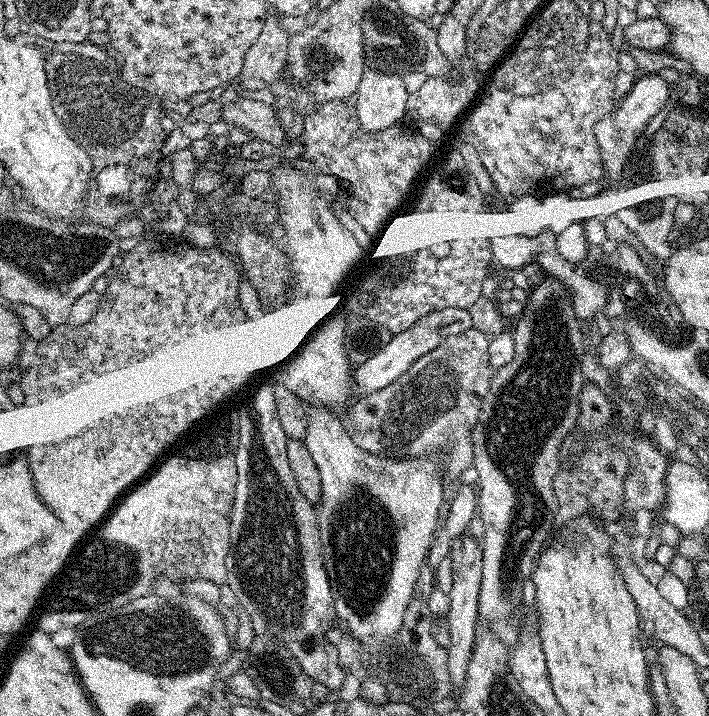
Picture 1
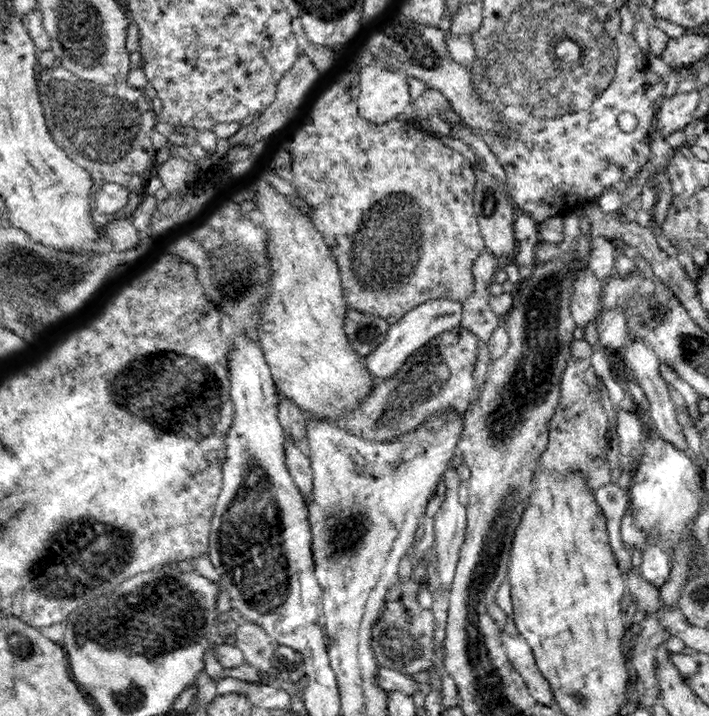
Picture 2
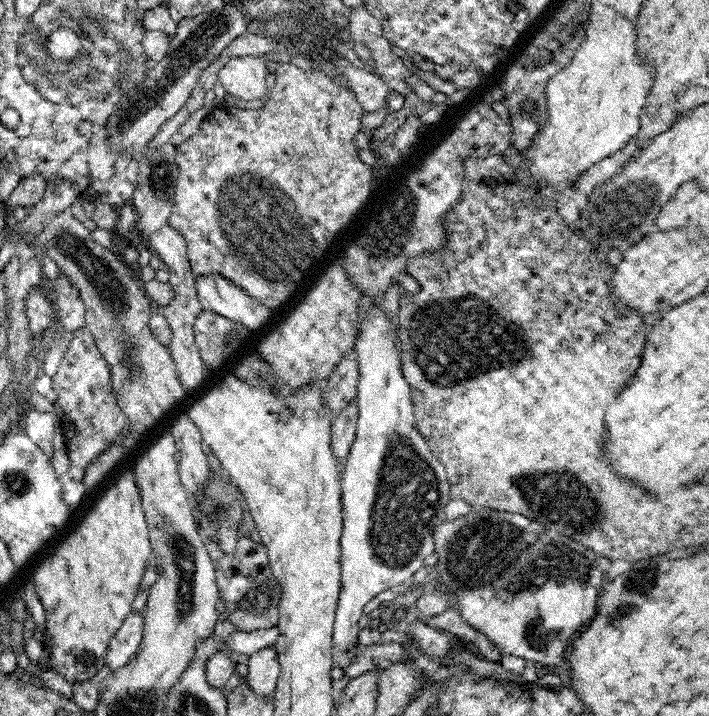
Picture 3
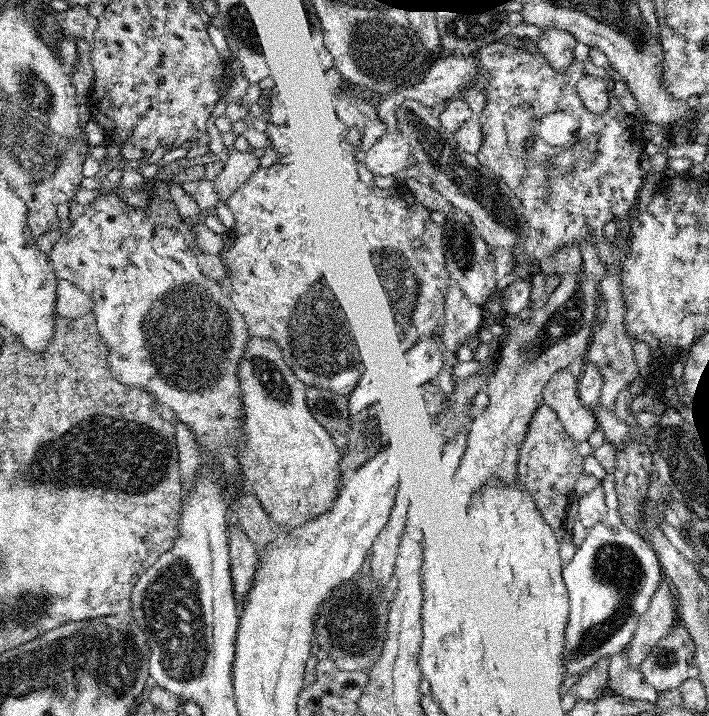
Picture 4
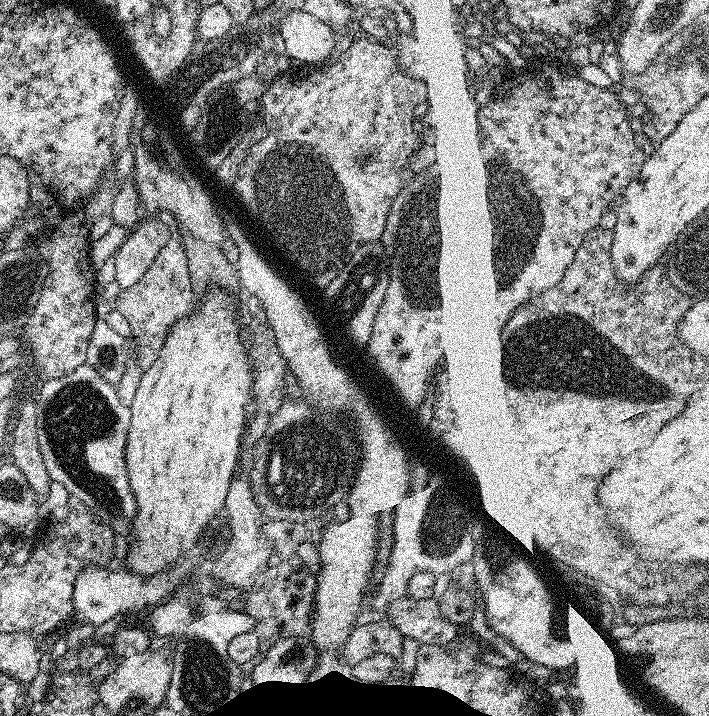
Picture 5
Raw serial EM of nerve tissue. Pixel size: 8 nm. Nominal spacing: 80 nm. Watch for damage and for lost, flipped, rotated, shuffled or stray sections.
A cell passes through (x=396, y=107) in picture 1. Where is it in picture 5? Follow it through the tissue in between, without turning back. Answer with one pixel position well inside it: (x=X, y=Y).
(x=309, y=40)

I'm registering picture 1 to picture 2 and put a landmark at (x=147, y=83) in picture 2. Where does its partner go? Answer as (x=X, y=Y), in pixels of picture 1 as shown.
(x=118, y=46)

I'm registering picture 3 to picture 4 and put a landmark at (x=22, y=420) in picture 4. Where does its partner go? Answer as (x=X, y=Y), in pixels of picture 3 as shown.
(x=543, y=300)

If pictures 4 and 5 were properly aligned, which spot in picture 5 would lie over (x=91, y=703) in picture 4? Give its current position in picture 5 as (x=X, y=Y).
(x=530, y=595)

